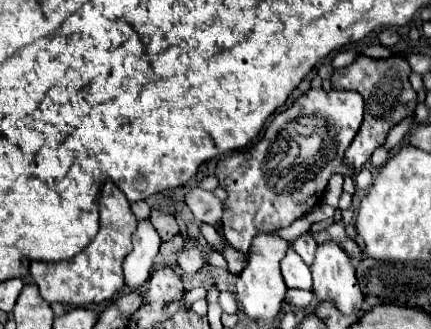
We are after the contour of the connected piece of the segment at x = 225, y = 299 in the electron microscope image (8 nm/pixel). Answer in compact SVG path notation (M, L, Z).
M222 291L220 297L218 297L218 303L220 303L220 307L222 307L224 313L236 313L238 311L236 299L234 299L234 295L230 291Z

